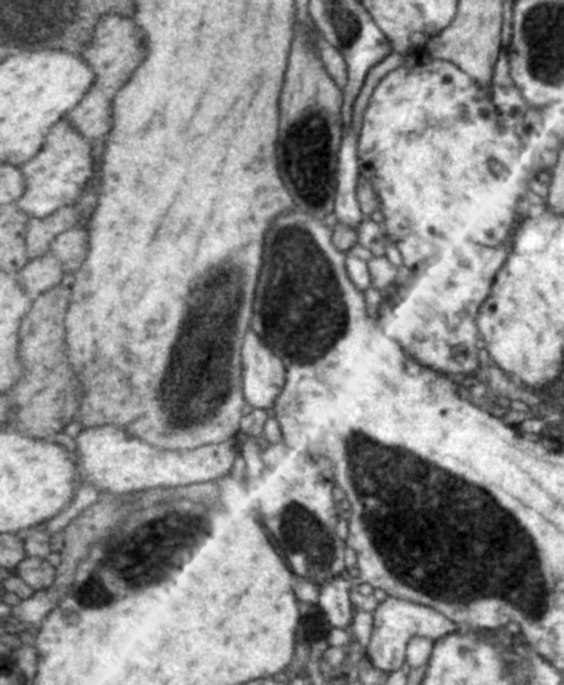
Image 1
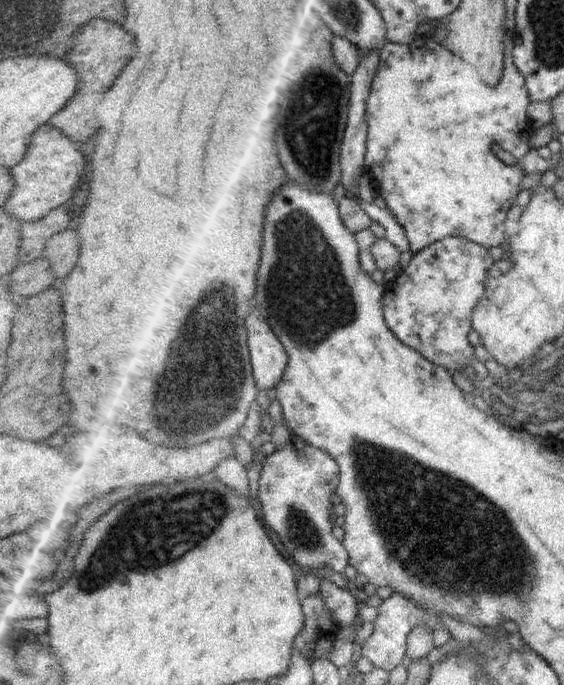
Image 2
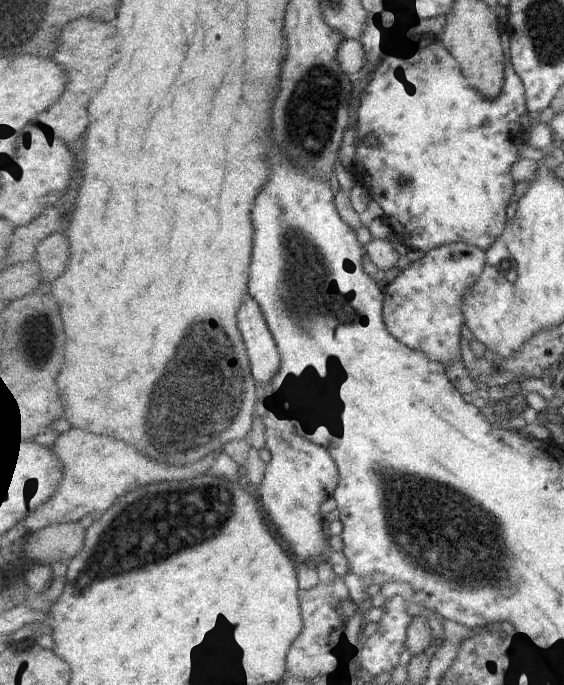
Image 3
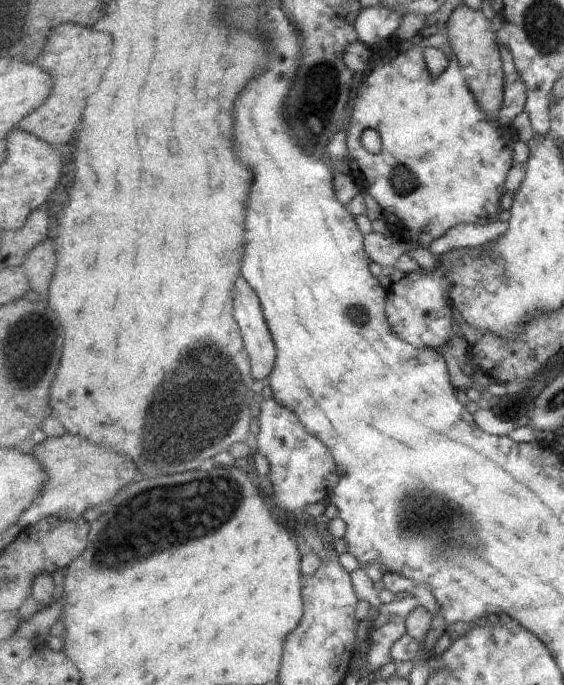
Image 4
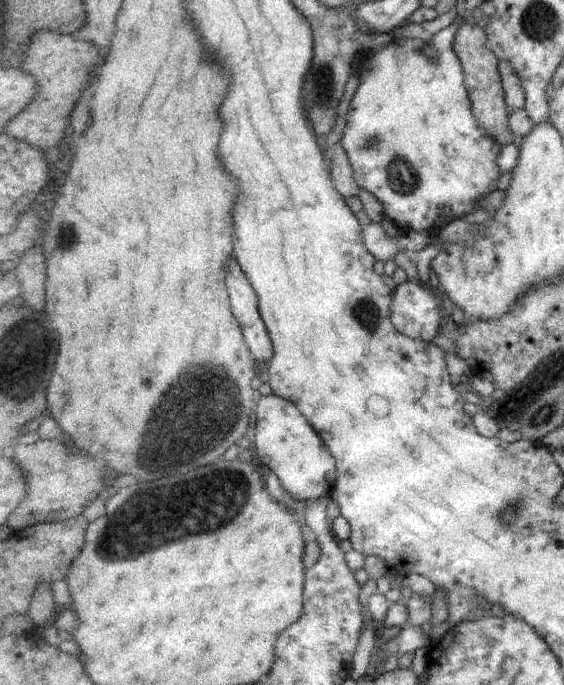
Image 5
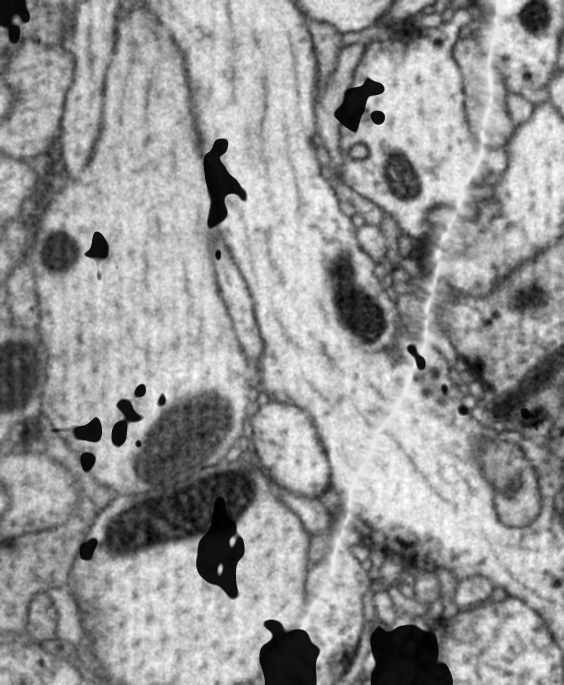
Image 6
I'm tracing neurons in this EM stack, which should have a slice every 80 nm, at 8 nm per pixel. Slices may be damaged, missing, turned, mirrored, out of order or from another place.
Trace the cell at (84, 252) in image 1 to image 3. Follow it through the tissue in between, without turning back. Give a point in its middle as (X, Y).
(54, 255)

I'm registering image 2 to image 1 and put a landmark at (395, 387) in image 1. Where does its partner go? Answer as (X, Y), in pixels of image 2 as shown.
(393, 388)

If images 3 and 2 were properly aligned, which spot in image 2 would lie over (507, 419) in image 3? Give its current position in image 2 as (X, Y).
(509, 414)

